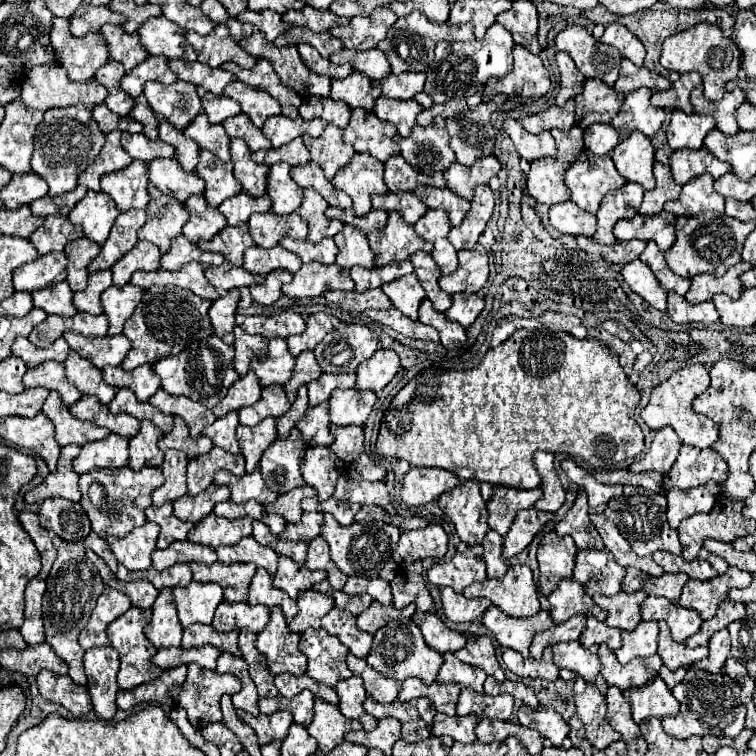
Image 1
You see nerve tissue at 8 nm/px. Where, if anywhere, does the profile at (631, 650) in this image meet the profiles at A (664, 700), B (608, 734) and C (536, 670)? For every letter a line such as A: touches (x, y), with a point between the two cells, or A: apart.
A: apart
B: apart
C: apart

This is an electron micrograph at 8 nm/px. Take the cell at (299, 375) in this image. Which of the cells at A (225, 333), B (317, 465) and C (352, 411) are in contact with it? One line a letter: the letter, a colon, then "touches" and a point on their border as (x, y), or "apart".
A: apart
B: apart
C: apart

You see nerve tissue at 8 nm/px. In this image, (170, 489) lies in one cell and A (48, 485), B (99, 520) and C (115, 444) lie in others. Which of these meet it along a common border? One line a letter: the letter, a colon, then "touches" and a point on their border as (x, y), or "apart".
A: apart
B: touches (159, 486)
C: apart

